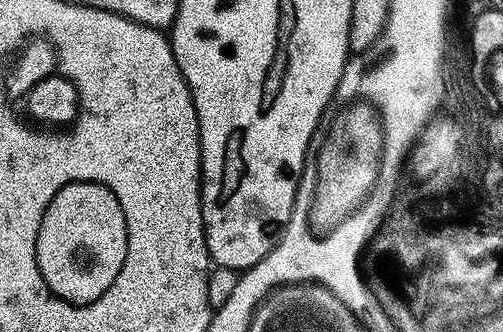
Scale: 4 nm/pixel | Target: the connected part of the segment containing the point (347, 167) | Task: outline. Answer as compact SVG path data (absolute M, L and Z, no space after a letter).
M356 101L340 109L316 155L316 188L306 212L309 232L320 237L329 235L363 204L376 183L381 142L380 116L371 103Z

